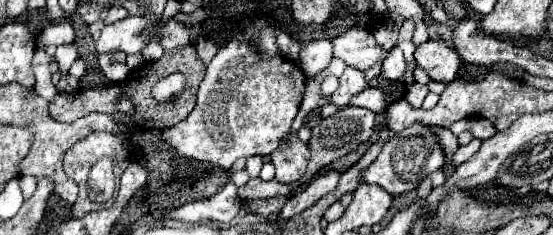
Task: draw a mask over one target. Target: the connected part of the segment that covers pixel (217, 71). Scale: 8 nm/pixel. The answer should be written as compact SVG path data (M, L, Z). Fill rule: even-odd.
M226 40L206 66L194 112L184 122L164 130L162 136L180 154L200 162L214 162L224 170L242 156L268 156L288 132L302 104L304 86L306 76L294 60L282 56L266 60L250 42Z

